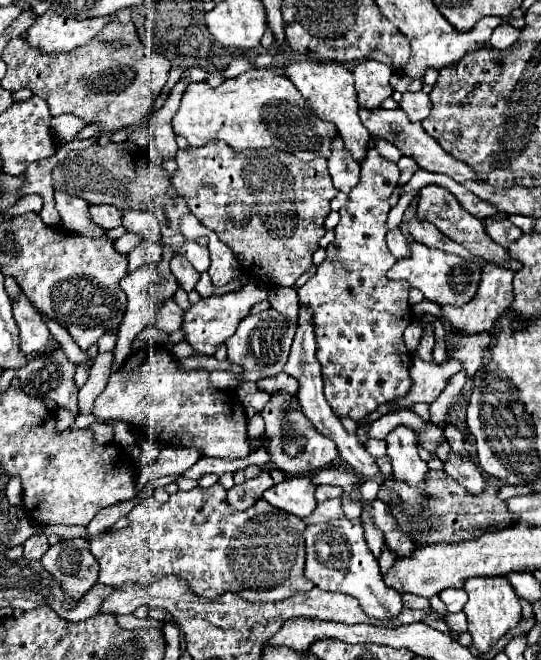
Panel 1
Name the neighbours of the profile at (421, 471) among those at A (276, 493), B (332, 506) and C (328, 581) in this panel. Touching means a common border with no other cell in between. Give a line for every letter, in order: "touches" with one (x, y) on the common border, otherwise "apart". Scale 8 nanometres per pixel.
A: apart
B: apart
C: apart

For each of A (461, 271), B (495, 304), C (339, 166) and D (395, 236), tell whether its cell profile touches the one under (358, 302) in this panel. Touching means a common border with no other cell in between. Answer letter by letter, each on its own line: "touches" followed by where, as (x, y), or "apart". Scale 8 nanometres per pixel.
A: touches (394, 280)
B: apart
C: touches (358, 180)
D: touches (388, 248)

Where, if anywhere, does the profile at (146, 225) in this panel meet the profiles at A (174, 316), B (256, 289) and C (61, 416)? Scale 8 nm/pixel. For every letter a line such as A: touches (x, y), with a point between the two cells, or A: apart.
A: apart
B: apart
C: apart

